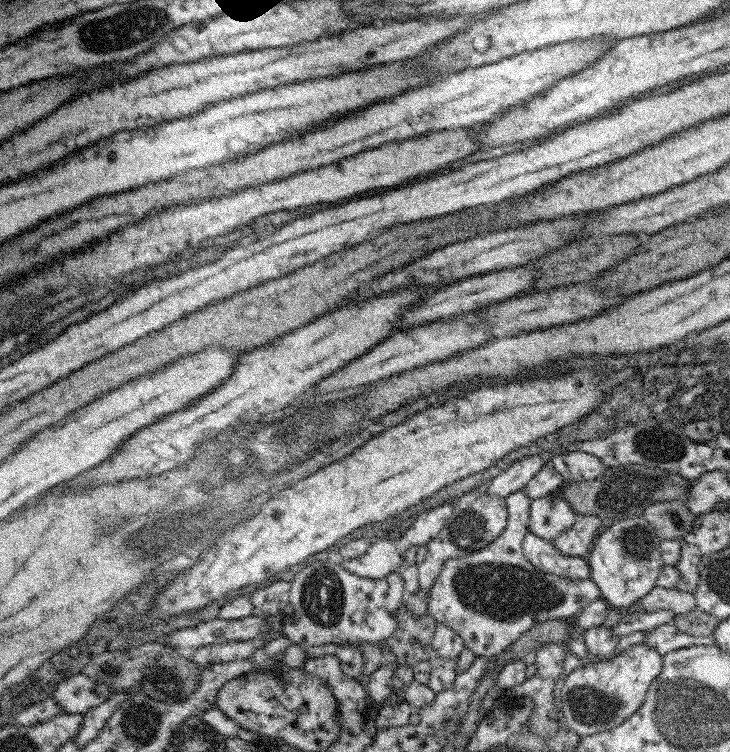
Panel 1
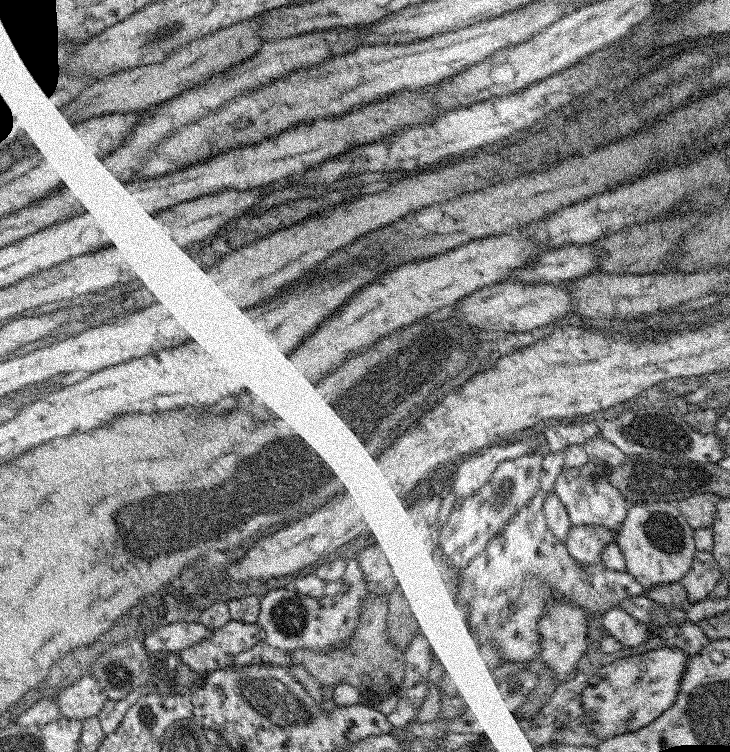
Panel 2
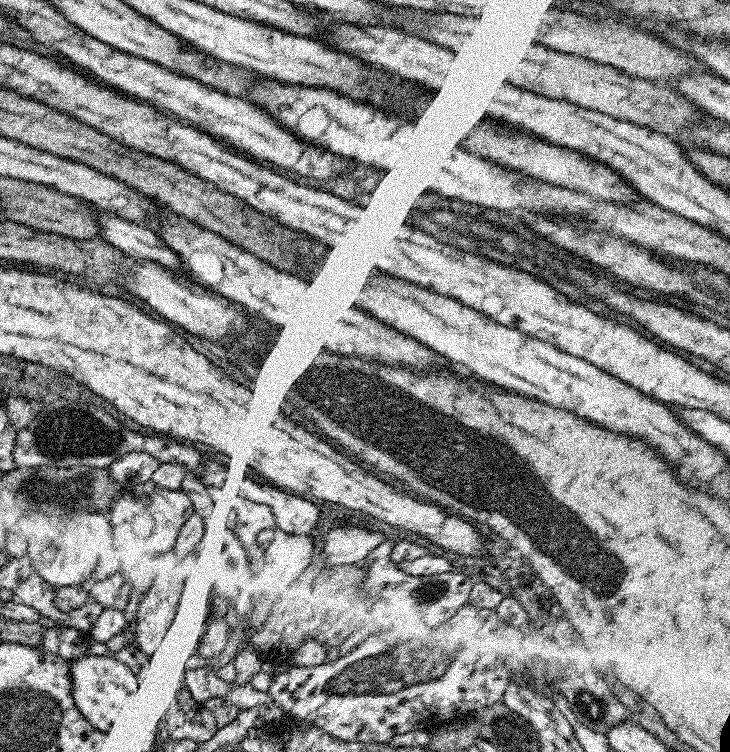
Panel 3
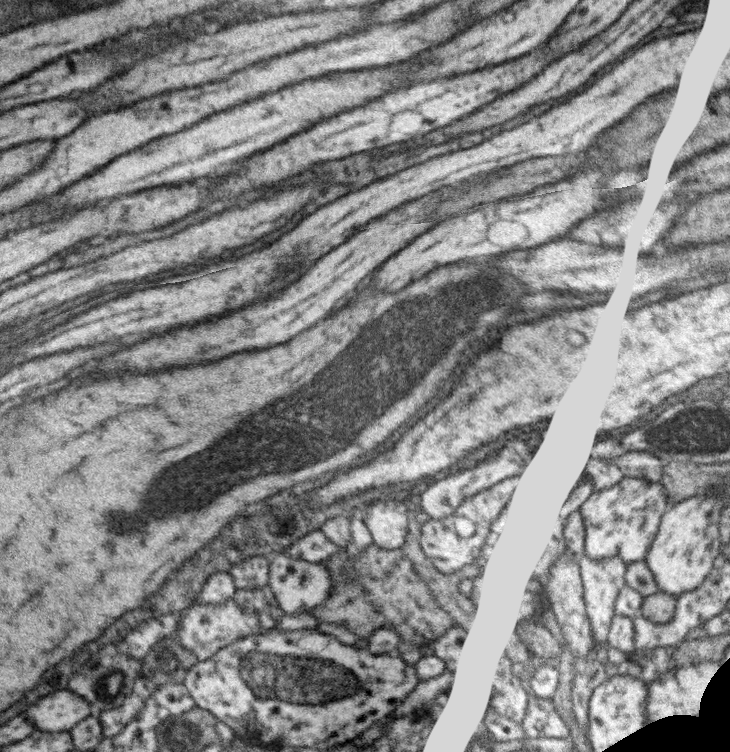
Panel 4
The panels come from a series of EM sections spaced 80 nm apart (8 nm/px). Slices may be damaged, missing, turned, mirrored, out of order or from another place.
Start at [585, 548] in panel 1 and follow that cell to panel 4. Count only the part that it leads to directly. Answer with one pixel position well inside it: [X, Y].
[601, 581]

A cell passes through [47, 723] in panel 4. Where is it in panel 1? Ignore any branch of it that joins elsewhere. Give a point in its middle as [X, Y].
[79, 695]

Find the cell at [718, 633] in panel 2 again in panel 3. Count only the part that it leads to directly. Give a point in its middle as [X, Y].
[32, 634]

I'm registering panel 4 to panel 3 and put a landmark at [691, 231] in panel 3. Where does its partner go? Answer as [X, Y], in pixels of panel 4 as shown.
[43, 208]

